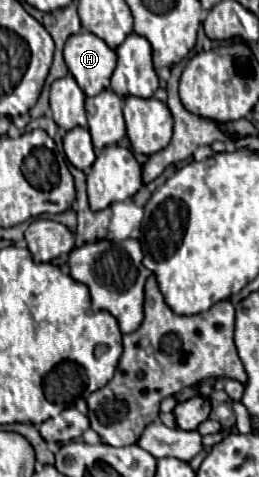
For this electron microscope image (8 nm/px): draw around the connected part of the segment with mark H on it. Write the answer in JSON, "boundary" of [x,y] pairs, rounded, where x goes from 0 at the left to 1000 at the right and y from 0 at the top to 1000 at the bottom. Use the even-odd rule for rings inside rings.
{"boundary":[[[340,65],[278,73],[247,99],[247,124],[263,149],[340,203],[417,187],[448,140],[448,107],[425,103],[386,78]]]}

